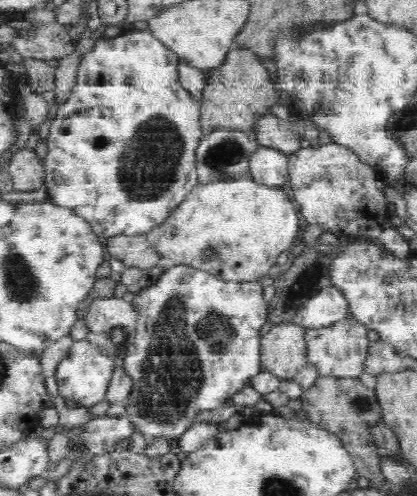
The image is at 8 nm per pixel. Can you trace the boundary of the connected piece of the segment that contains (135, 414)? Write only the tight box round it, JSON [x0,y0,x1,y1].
[122,265,269,445]

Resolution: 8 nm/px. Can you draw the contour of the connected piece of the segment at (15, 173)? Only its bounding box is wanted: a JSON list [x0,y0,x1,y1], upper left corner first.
[7,149,45,192]

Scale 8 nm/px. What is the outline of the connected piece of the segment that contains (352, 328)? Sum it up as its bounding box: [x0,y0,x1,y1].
[304,316,370,378]

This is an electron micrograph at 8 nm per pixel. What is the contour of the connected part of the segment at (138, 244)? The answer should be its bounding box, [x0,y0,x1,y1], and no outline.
[106,235,163,270]

